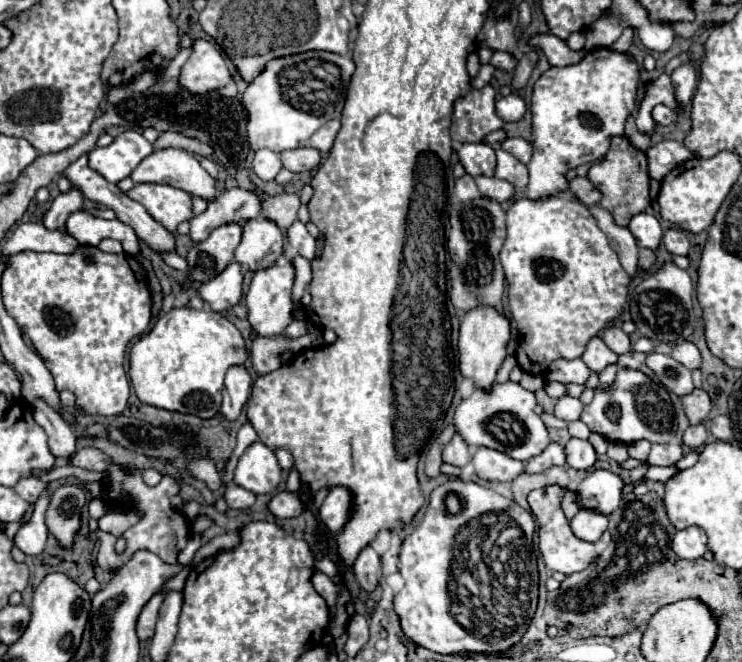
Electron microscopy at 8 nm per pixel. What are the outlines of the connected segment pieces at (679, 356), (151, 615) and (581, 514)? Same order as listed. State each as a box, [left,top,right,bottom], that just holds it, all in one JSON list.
[[671,340,701,370],[137,594,165,640],[571,510,607,544]]

